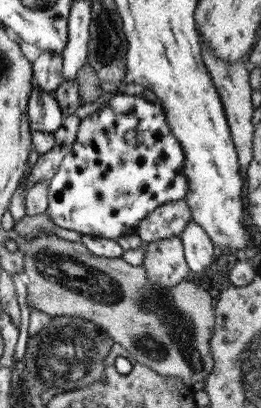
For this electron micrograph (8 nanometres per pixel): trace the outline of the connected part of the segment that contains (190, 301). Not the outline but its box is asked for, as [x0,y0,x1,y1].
[22,234,215,391]

